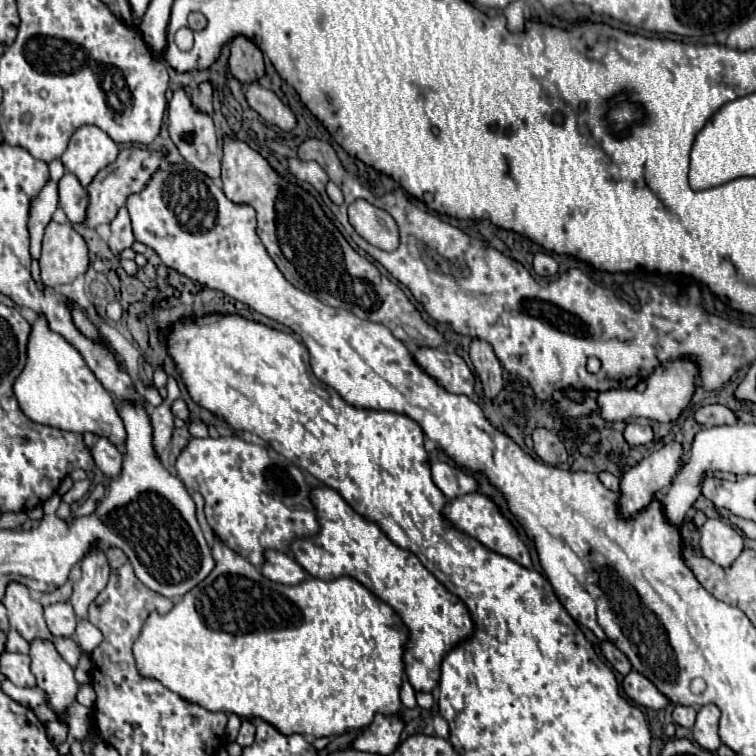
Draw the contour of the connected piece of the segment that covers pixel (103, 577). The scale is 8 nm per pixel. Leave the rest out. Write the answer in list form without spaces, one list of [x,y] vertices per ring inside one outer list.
[[[91,552],[81,560],[81,580],[75,582],[73,586],[73,596],[71,596],[71,606],[75,608],[75,614],[79,620],[89,616],[89,604],[99,596],[99,592],[107,586],[111,568],[107,564],[105,552]]]

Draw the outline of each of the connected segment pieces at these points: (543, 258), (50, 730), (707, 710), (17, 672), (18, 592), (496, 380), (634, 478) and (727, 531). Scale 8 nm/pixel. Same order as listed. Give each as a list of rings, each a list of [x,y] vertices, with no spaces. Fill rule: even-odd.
[[[537,254],[533,260],[533,270],[539,276],[555,276],[557,274],[557,262],[549,254]]]
[[[47,722],[47,736],[49,736],[49,740],[53,740],[55,746],[59,746],[67,738],[67,728],[57,722]]]
[[[707,704],[697,712],[697,722],[693,726],[693,736],[699,742],[701,748],[709,750],[709,752],[717,752],[717,748],[721,746],[719,740],[719,708],[715,704]]]
[[[17,652],[1,654],[1,672],[15,686],[35,686],[35,676],[31,674],[29,666],[31,666],[31,660],[27,654],[17,654]]]
[[[9,584],[9,592],[5,592],[3,604],[7,606],[11,628],[17,630],[27,642],[55,642],[55,636],[47,630],[43,620],[43,606],[29,596],[29,588],[25,588],[23,584]]]
[[[473,340],[469,348],[469,356],[473,362],[473,368],[481,380],[483,394],[489,400],[497,400],[499,392],[503,390],[503,368],[493,352],[493,348],[483,340]]]
[[[669,442],[665,446],[661,446],[659,450],[655,450],[651,456],[643,458],[639,464],[635,464],[633,468],[629,468],[629,472],[625,472],[621,476],[621,490],[619,490],[619,516],[623,520],[631,520],[637,512],[645,510],[651,500],[655,500],[655,494],[659,490],[663,490],[663,486],[671,486],[671,482],[675,480],[677,472],[681,470],[685,458],[683,458],[683,446],[679,442]]]
[[[709,518],[699,534],[701,554],[721,568],[729,568],[743,552],[743,536],[721,518]]]

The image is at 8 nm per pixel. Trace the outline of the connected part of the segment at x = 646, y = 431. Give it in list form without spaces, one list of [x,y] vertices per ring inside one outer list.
[[[629,422],[623,430],[623,436],[629,446],[643,446],[653,442],[653,428],[643,422]]]

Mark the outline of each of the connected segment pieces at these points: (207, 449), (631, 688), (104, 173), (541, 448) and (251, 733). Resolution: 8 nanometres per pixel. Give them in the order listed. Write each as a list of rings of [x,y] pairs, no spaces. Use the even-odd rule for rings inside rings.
[[[239,436],[191,438],[175,462],[185,486],[195,488],[205,498],[205,516],[213,532],[253,566],[263,564],[263,550],[281,550],[293,538],[319,532],[315,508],[309,500],[309,484],[303,472],[283,456],[269,454],[263,444],[245,442]]]
[[[631,670],[625,680],[623,680],[623,688],[629,694],[629,698],[641,706],[653,708],[653,710],[663,710],[669,704],[669,698],[665,694],[661,694],[655,684],[645,678],[643,674],[639,674],[637,670]]]
[[[123,148],[117,156],[117,160],[113,164],[109,164],[107,168],[103,168],[93,184],[87,186],[89,192],[89,216],[85,220],[85,226],[94,229],[99,237],[104,241],[108,241],[111,230],[110,223],[121,206],[125,206],[127,198],[131,194],[139,194],[147,182],[151,180],[151,176],[161,168],[161,162],[165,160],[167,152],[163,150],[147,150],[147,148]]]
[[[535,428],[533,430],[533,444],[535,444],[535,454],[549,466],[559,466],[567,462],[567,450],[563,440],[549,432],[547,428]]]
[[[243,720],[241,730],[239,730],[239,736],[237,736],[237,744],[241,748],[245,748],[245,746],[251,746],[253,740],[255,740],[255,726],[253,726],[253,722]]]

